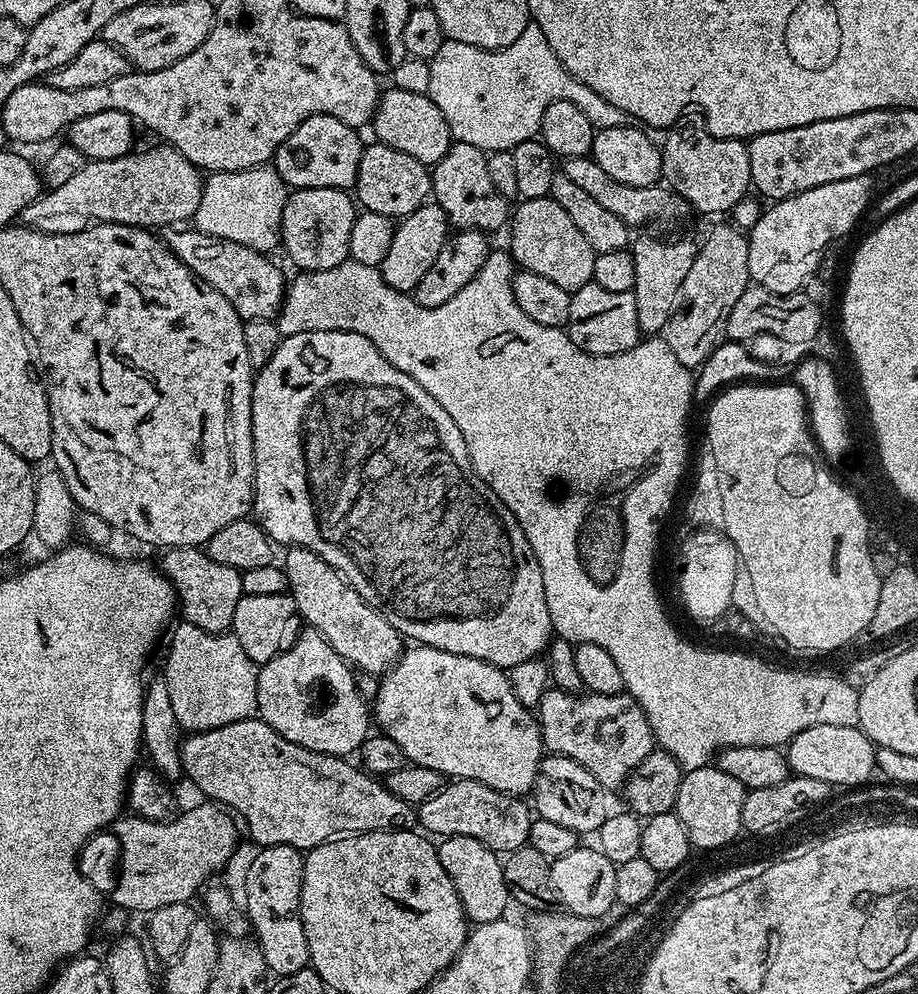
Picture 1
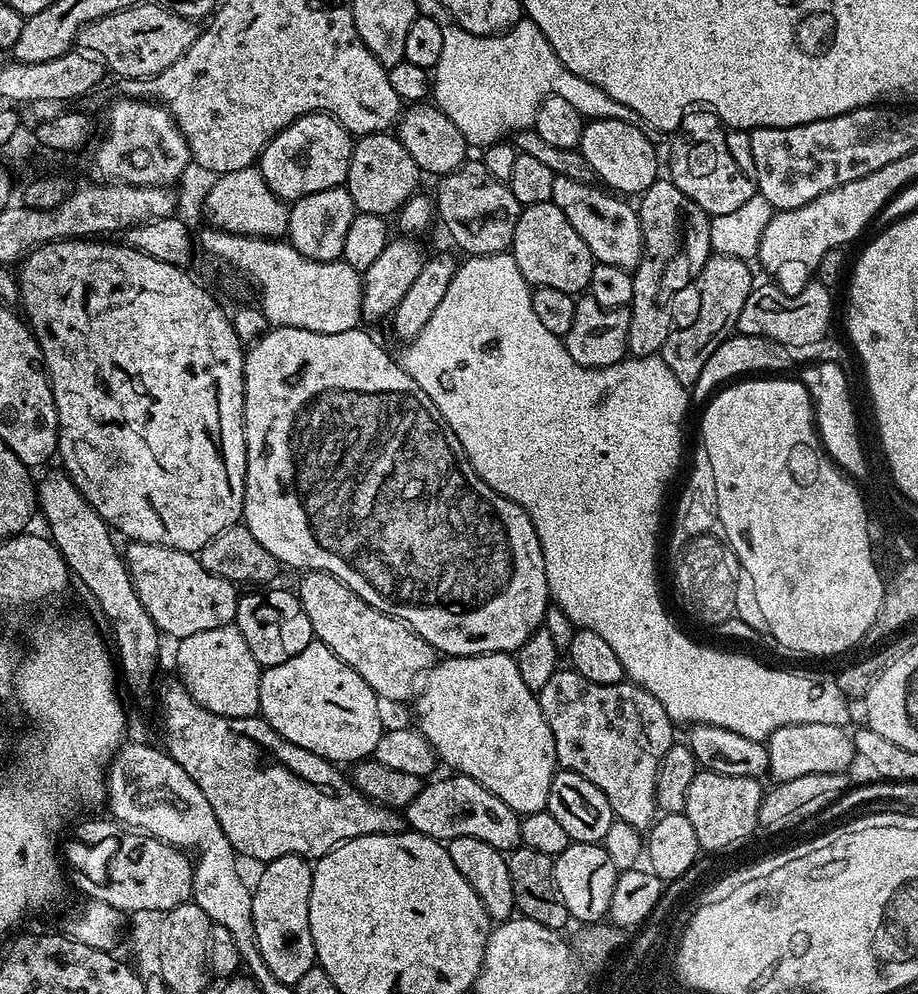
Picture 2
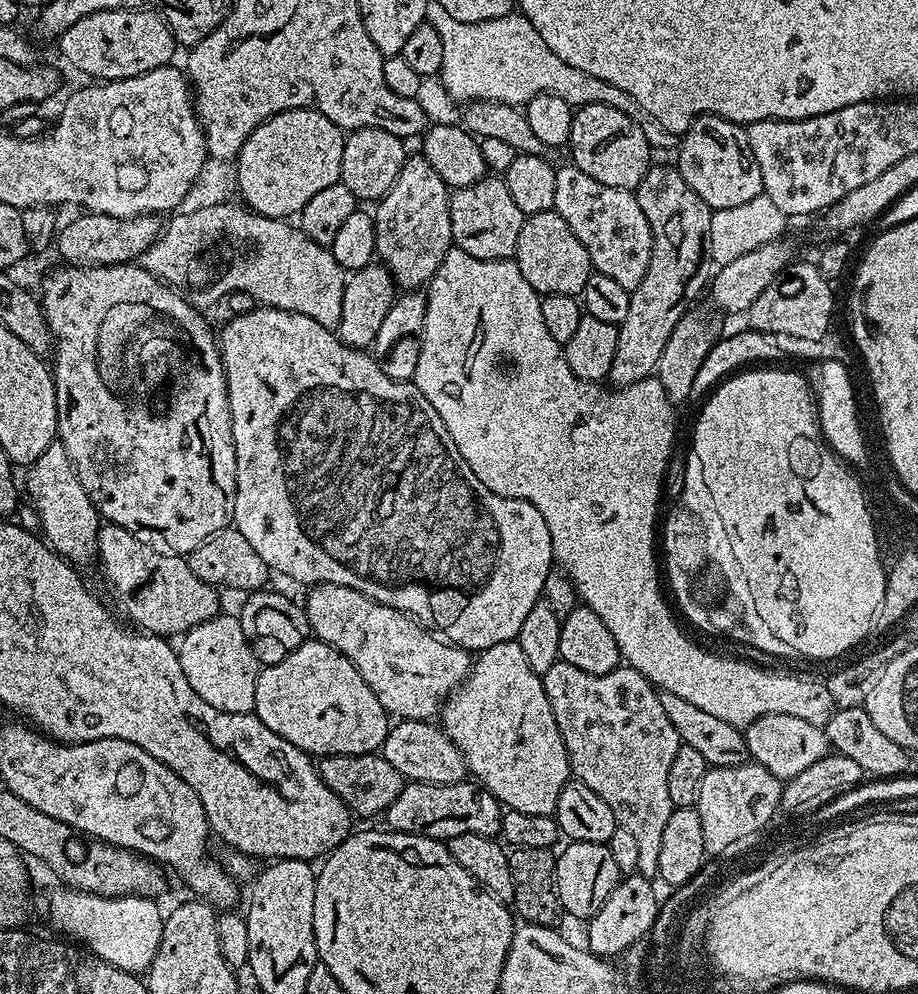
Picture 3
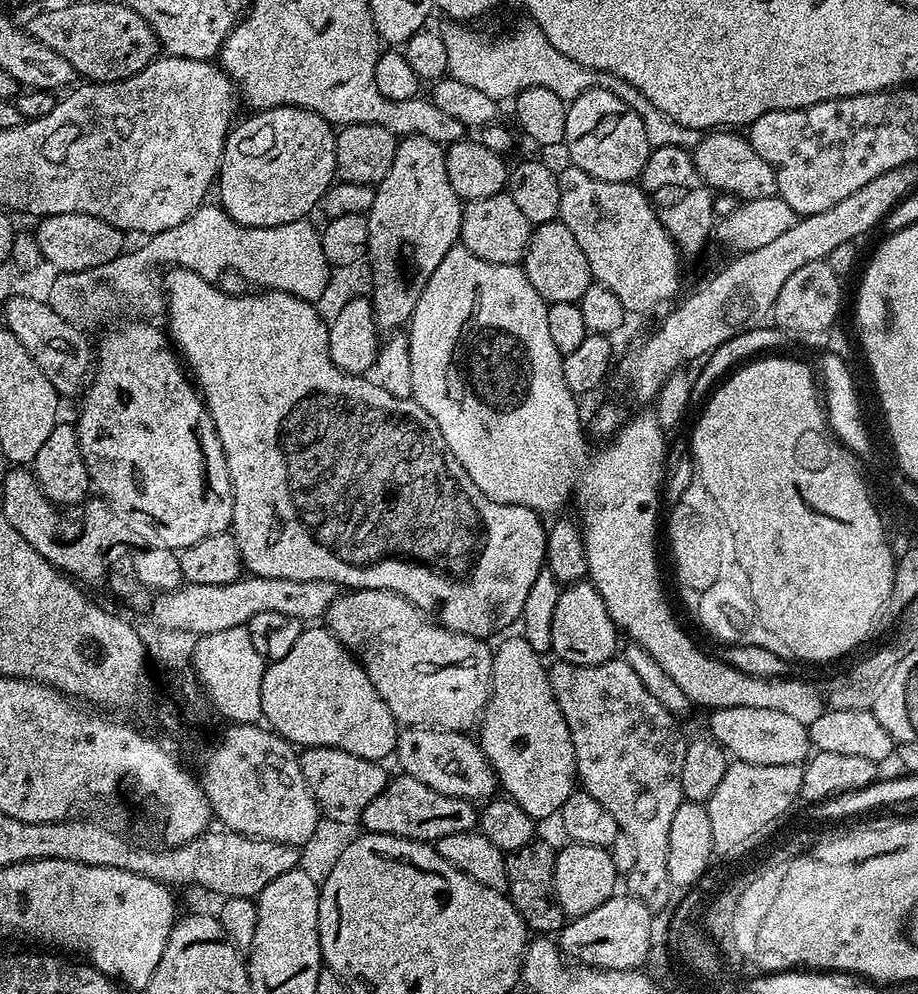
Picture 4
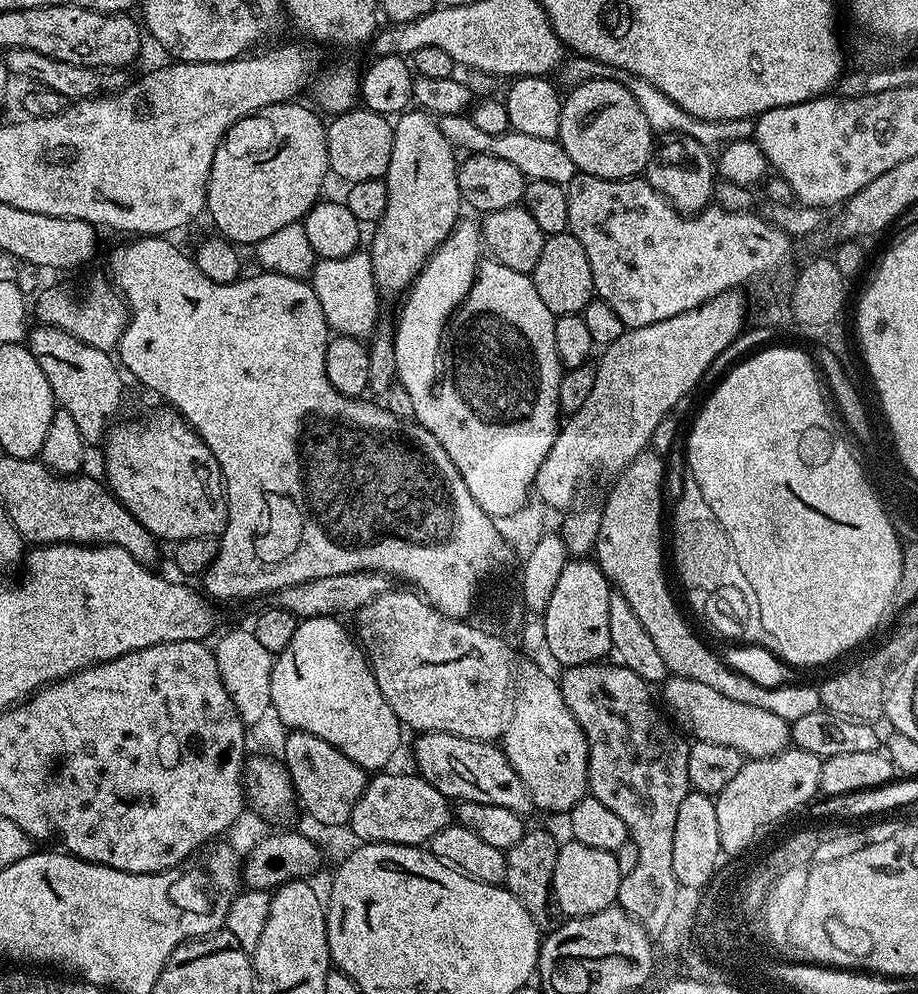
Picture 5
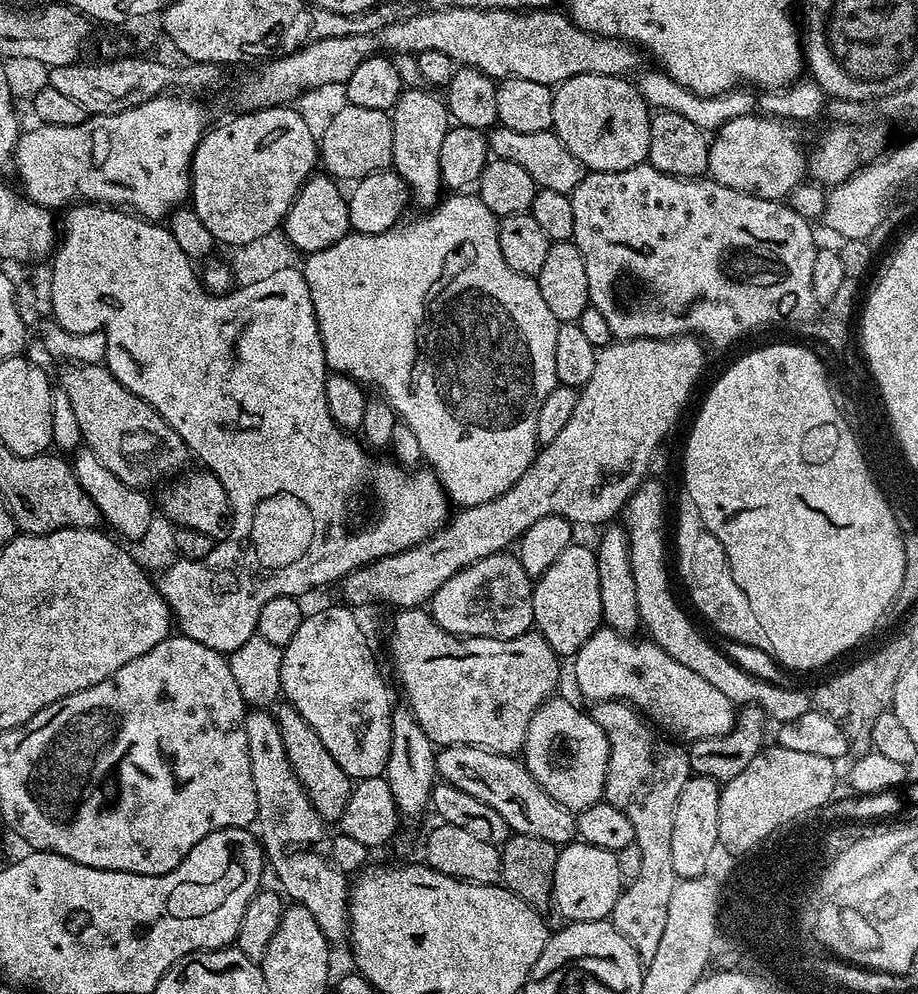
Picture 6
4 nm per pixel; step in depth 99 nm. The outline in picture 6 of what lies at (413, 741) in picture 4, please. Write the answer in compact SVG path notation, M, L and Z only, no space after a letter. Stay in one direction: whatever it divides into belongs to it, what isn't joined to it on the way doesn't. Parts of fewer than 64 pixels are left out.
M449 744L437 751L436 774L443 783L458 786L458 790L474 794L478 802L486 802L486 806L498 810L515 835L546 838L546 842L557 846L571 844L577 839L575 815L554 802L554 798L538 786L523 759L515 755L504 756L473 744Z

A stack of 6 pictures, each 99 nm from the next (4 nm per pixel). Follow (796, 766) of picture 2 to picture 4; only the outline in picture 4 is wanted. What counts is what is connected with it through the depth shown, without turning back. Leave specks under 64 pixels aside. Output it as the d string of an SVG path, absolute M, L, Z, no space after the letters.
M758 706L713 708L708 720L711 739L715 740L729 757L758 766L803 765L810 755L808 725L782 714L782 710L758 710Z

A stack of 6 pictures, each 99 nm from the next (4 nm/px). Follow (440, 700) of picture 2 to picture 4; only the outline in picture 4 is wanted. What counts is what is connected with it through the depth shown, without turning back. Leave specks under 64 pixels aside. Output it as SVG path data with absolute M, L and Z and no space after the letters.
M523 634L516 636L505 635L501 642L500 648L495 649L492 657L492 694L488 697L488 705L484 707L484 715L478 725L478 743L480 749L486 754L486 758L490 762L490 766L496 772L496 778L501 789L506 791L507 799L513 800L518 806L522 806L522 810L526 810L526 814L530 814L532 819L537 822L543 822L547 816L555 817L559 813L560 808L566 802L566 798L570 798L572 792L577 791L578 777L576 775L576 751L574 750L574 742L570 738L570 726L566 726L566 718L562 714L562 710L558 706L558 702L554 698L554 690L548 681L548 668L543 664L541 653L534 650L534 646L530 646L530 642L526 642Z

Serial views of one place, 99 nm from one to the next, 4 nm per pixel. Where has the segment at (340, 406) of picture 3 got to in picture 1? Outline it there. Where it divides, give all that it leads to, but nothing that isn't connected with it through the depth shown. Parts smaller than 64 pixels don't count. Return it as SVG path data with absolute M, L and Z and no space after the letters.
M334 330L299 332L283 337L270 362L259 368L252 381L252 453L254 516L268 539L277 545L305 548L318 554L318 558L340 573L369 606L383 614L386 622L400 631L401 637L413 636L417 645L478 658L505 670L518 666L518 662L535 660L547 649L554 633L550 610L546 610L546 594L542 590L542 570L530 542L526 542L522 526L511 510L489 490L486 482L478 478L462 430L458 430L454 418L450 418L450 414L446 414L446 410L442 410L442 406L438 406L414 378L386 362L370 338Z

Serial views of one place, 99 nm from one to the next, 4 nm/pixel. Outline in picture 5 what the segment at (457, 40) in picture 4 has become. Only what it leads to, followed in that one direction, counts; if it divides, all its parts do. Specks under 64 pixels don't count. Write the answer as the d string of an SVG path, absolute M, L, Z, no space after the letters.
M576 58L573 61L573 64L568 68L568 76L576 84L585 84L588 80L609 80L610 82L618 82L618 86L626 86L626 90L630 90L630 94L634 94L642 114L646 114L646 122L650 122L653 133L687 134L689 138L694 138L694 142L702 142L702 146L706 149L711 149L712 144L723 146L756 135L755 119L707 120L706 118L694 118L694 114L686 114L686 110L682 110L682 106L678 106L678 102L670 102L670 98L666 98L666 94L662 94L662 90L658 90L658 86L654 86L654 82L646 82L646 78L638 78L638 74L630 74L630 70L622 70L618 66L610 66L609 64L600 64L596 60Z

